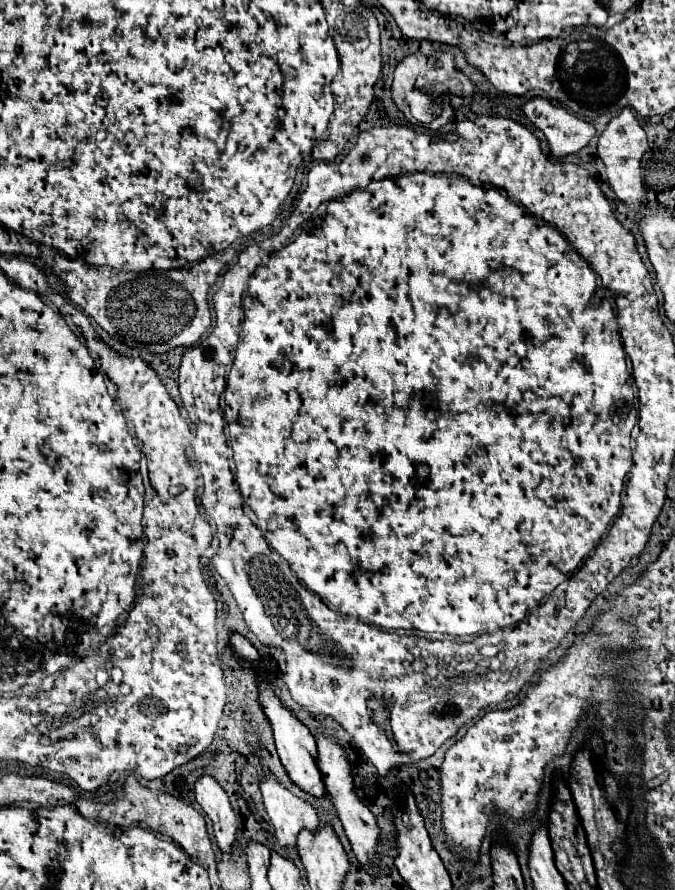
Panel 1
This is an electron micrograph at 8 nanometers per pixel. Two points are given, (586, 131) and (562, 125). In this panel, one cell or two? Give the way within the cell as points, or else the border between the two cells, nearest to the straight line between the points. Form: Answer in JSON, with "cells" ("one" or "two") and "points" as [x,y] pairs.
{"cells":"one","points":[[574,126]]}

